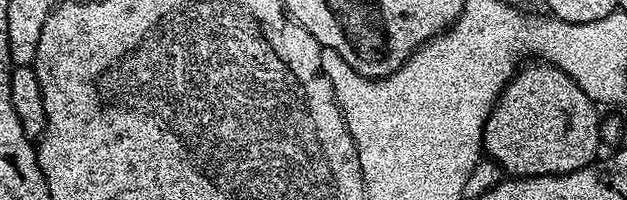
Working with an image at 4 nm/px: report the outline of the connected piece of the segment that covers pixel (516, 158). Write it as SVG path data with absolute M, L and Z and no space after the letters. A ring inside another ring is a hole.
M543 61L529 62L521 66L512 76L508 88L490 113L484 126L483 154L487 158L489 155L508 177L565 175L577 171L593 162L597 158L596 150L602 147L600 139L602 115L596 111L599 111L597 104L593 103L590 97L586 97L586 93L582 93L579 85L566 73L562 73L562 69Z

